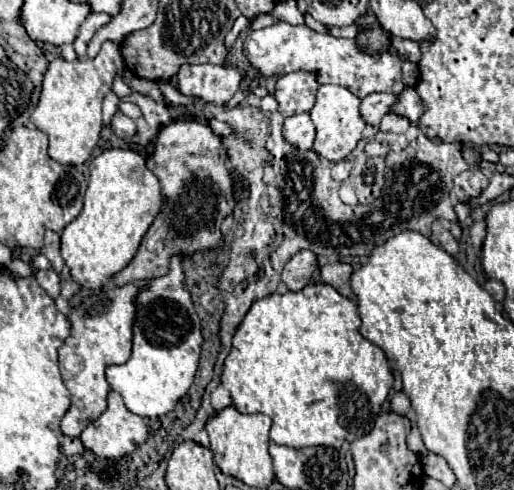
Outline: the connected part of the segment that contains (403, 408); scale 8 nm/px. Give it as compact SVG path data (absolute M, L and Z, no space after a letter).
M396 391L392 397L390 397L390 407L394 413L400 413L400 415L406 415L408 409L410 409L410 399L406 397L406 393L402 391Z

